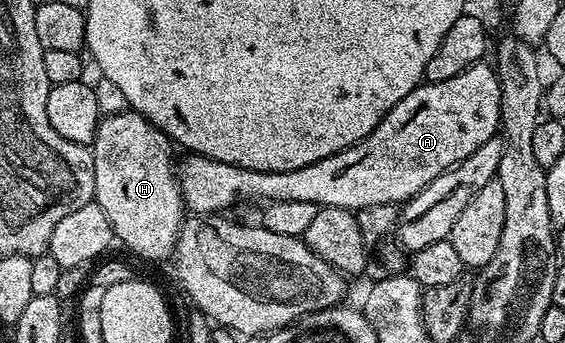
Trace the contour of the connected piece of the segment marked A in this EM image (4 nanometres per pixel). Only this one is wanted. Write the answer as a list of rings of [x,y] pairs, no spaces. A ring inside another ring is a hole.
[[[486,61],[474,62],[465,72],[457,72],[449,80],[440,82],[424,81],[401,104],[397,104],[383,117],[381,124],[369,132],[357,144],[337,152],[333,156],[325,156],[325,160],[317,160],[317,164],[309,164],[305,168],[297,168],[293,172],[253,172],[249,168],[237,168],[233,164],[221,164],[212,158],[200,154],[188,153],[187,159],[177,166],[179,187],[183,193],[183,205],[192,215],[215,216],[227,212],[230,206],[238,202],[247,202],[250,198],[260,198],[260,203],[277,200],[309,200],[309,204],[320,207],[336,206],[354,212],[364,210],[373,204],[389,204],[394,206],[408,202],[421,188],[433,184],[441,172],[456,166],[461,160],[473,156],[485,140],[496,137],[500,133],[499,113],[501,112],[501,88],[499,75],[494,65]]]

